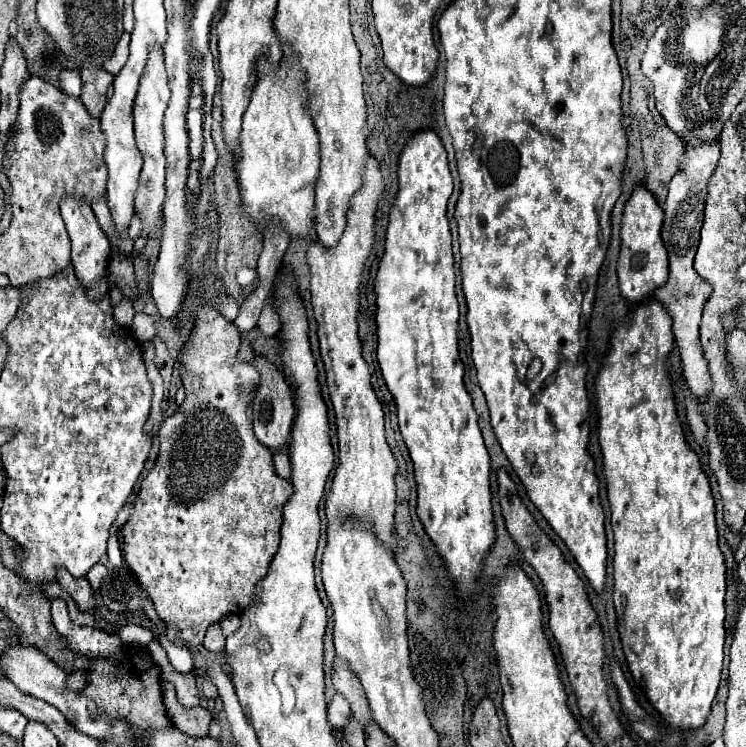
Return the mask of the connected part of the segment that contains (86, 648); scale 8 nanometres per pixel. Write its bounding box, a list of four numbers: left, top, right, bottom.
[52,599,122,659]

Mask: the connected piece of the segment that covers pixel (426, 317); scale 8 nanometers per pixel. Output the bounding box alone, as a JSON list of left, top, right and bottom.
[376,129,494,591]

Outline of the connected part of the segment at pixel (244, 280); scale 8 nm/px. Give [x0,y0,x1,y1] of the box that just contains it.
[238,267,258,291]

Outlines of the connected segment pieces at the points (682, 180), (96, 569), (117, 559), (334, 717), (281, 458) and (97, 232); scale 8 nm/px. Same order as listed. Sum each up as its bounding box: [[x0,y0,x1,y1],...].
[[652,141,720,399],[88,563,106,589],[108,535,122,567],[328,693,350,729],[274,451,290,479],[60,197,112,287]]

